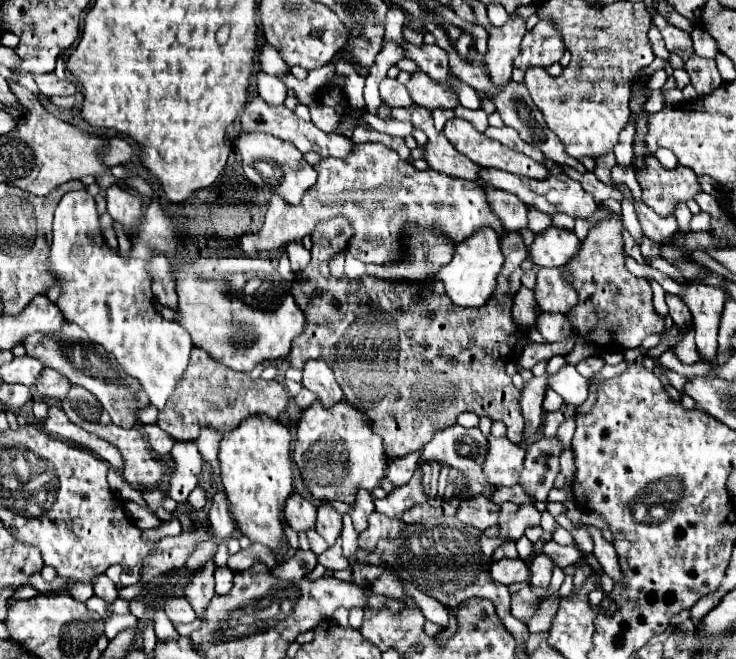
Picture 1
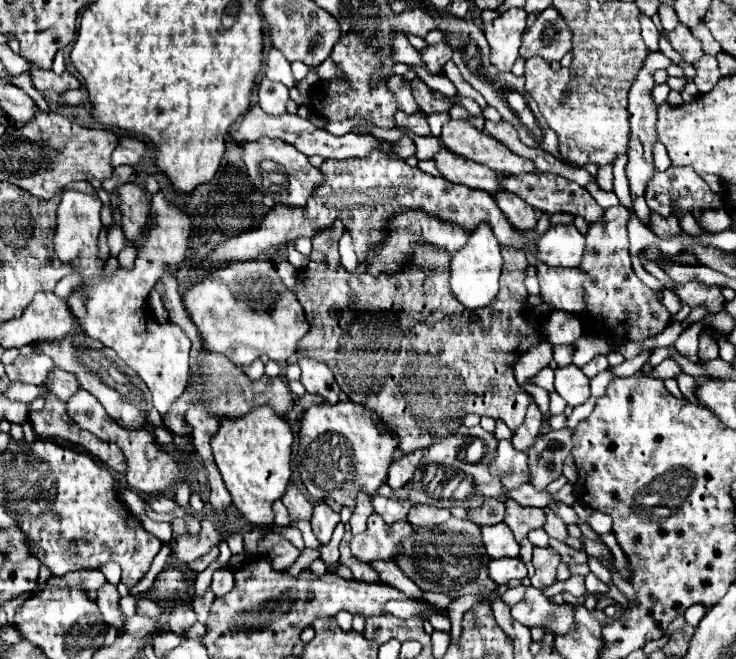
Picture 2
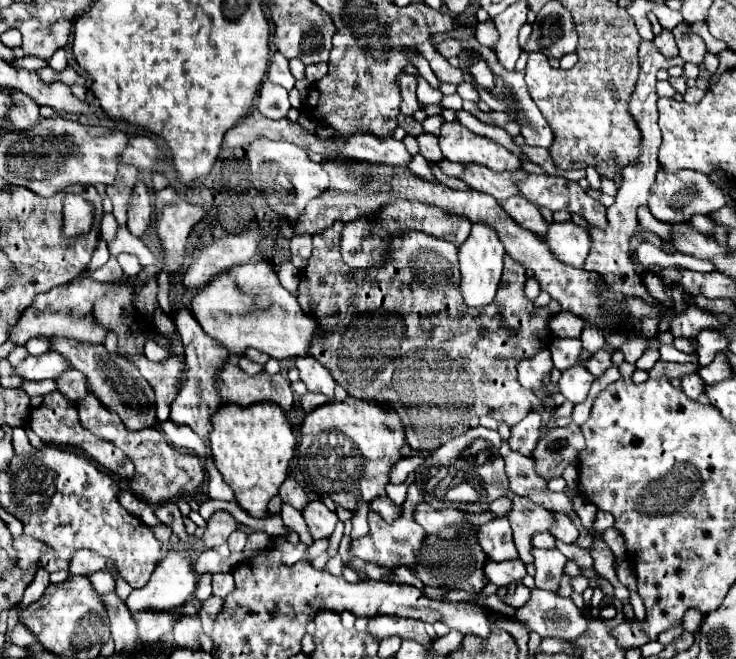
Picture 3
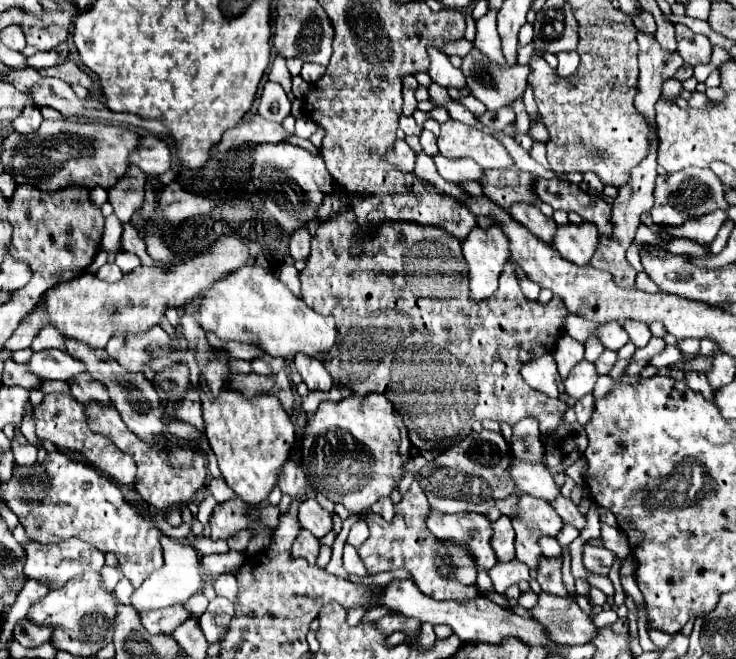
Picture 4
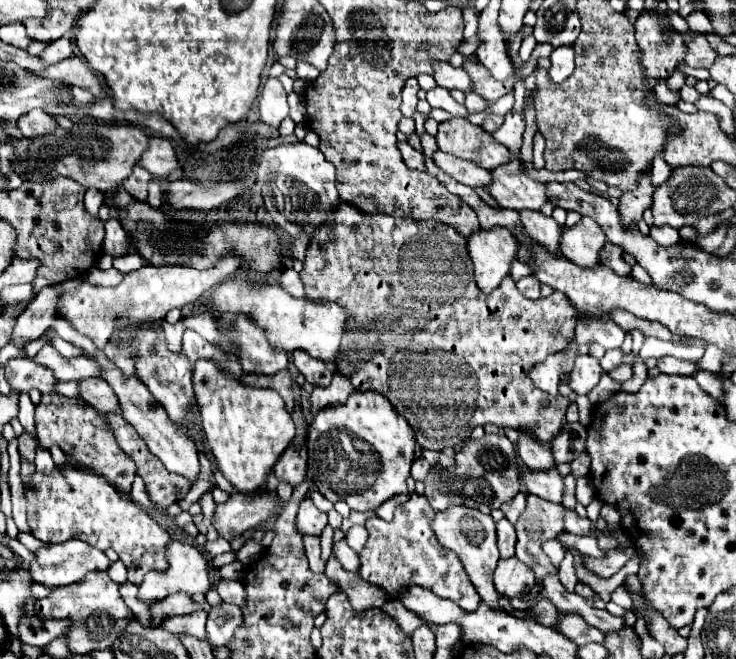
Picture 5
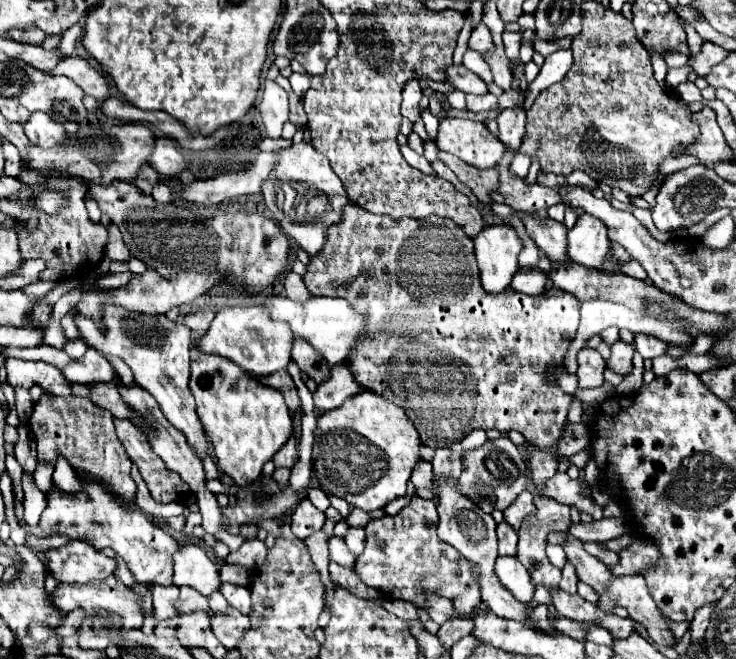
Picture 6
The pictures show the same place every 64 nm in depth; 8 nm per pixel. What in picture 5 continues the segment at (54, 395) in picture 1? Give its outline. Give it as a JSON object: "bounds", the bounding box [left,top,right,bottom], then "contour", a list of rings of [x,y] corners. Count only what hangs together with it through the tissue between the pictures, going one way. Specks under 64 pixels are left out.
{"bounds":[80,378,122,414],"contour":[[[102,378],[100,380],[84,380],[84,382],[80,382],[80,396],[82,396],[84,402],[92,404],[100,412],[122,414],[120,402],[118,402],[114,390]]]}

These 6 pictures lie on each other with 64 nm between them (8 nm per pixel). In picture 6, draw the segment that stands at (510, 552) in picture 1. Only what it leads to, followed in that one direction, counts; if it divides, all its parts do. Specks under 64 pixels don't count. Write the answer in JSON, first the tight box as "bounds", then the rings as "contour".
{"bounds":[498,522,518,556],"contour":[[[500,522],[498,524],[498,552],[500,556],[516,556],[516,544],[518,544],[518,536],[516,532],[506,524]]]}

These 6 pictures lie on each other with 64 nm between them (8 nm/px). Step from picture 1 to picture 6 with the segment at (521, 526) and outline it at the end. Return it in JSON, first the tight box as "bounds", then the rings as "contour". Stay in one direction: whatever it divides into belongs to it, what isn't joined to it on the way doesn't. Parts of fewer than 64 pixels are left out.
{"bounds":[518,496,570,590],"contour":[[[534,496],[534,502],[536,502],[536,508],[538,508],[538,514],[526,518],[522,522],[522,528],[518,530],[518,558],[520,562],[530,570],[530,576],[532,576],[532,584],[538,586],[538,584],[544,584],[548,590],[554,590],[558,588],[560,580],[562,580],[562,570],[556,568],[554,564],[550,564],[550,560],[546,558],[546,536],[554,530],[568,530],[570,528],[570,506],[566,504],[560,504],[552,498],[544,498],[544,496]]]}

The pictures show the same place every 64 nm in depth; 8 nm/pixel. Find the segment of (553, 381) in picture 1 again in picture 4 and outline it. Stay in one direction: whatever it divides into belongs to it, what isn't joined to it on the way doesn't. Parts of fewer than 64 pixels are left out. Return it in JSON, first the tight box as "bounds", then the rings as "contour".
{"bounds":[564,360,598,400],"contour":[[[582,360],[582,362],[578,362],[570,370],[570,374],[568,374],[566,382],[564,382],[564,390],[568,392],[568,396],[572,396],[574,400],[578,400],[578,398],[582,398],[582,396],[586,396],[586,394],[592,392],[596,380],[598,380],[596,366],[592,362]]]}

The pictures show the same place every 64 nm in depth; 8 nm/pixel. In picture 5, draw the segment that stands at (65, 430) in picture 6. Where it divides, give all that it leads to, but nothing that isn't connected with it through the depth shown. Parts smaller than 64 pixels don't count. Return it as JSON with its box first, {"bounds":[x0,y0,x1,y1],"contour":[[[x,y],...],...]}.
{"bounds":[36,394,136,494],"contour":[[[42,394],[42,400],[36,406],[36,438],[42,448],[50,450],[50,446],[54,446],[54,444],[60,446],[76,462],[76,466],[88,468],[90,472],[104,476],[116,490],[120,490],[122,494],[130,494],[136,466],[134,466],[132,458],[128,458],[122,452],[122,448],[118,446],[116,438],[112,435],[112,428],[106,422],[106,414],[92,408],[82,398],[66,398],[60,394]]]}

